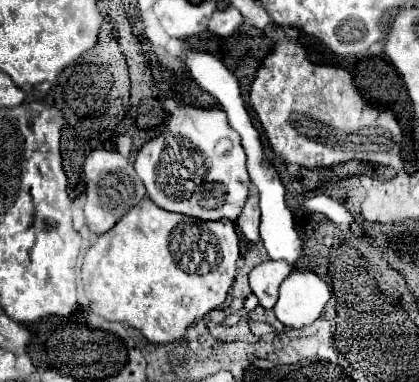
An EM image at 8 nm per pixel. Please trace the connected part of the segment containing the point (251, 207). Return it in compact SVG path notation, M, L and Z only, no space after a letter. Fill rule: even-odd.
M254 194L248 198L242 214L238 216L238 228L240 232L250 240L250 242L258 242L260 234L258 234L258 226L260 226L260 208L259 194Z

